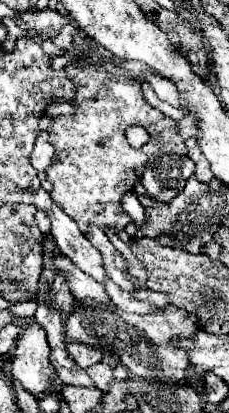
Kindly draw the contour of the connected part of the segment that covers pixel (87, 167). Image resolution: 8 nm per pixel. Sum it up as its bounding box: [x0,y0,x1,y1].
[47,58,187,230]

